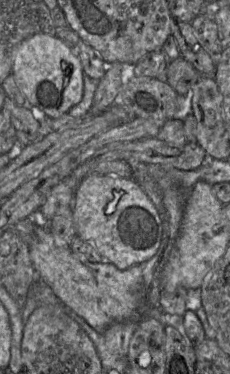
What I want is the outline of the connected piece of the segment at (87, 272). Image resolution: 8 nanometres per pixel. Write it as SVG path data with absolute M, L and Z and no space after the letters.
M38 226L35 229L30 257L37 279L49 286L63 305L83 318L97 332L104 332L113 323L143 317L143 265L120 270L110 262L81 261L70 246L56 244L47 226Z

